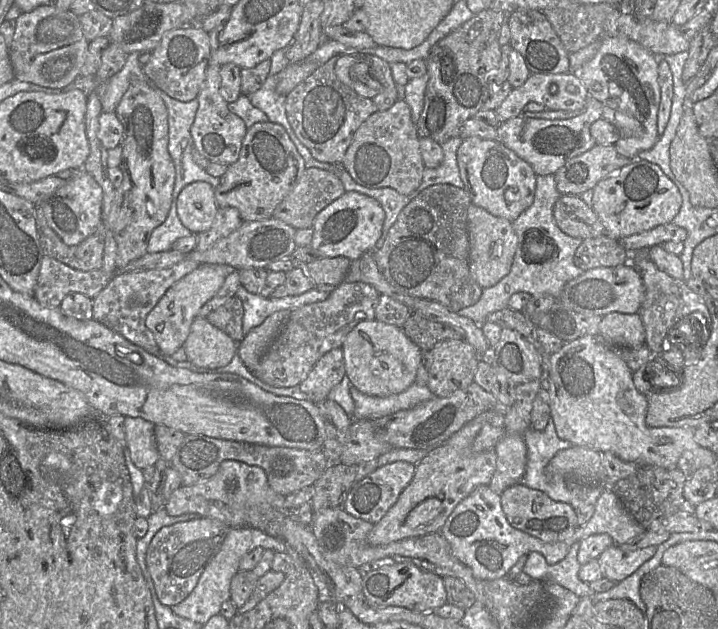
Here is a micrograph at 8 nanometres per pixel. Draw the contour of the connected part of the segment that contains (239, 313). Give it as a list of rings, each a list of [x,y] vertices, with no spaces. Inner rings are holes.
[[[233,296],[226,304],[210,312],[207,319],[239,344],[244,338],[243,316],[242,301],[237,296]]]

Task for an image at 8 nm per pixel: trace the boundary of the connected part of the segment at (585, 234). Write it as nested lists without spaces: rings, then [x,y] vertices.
[[[561,194],[553,215],[558,227],[571,237],[584,240],[606,233],[594,210],[577,195]]]

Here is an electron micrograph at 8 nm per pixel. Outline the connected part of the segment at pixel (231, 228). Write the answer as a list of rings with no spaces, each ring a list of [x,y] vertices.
[[[233,207],[218,208],[212,227],[197,235],[195,250],[203,252],[217,241],[234,232],[243,222],[237,209]]]

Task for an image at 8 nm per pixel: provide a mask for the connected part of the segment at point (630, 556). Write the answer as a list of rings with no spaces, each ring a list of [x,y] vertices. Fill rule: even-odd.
[[[613,544],[598,557],[603,577],[618,583],[633,574],[642,564],[651,559],[657,546],[635,551],[624,551]]]

